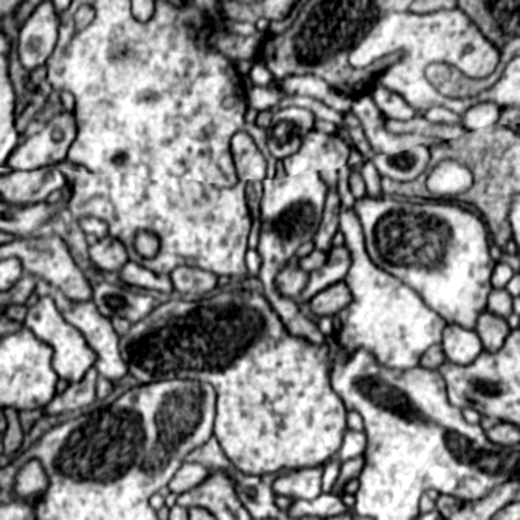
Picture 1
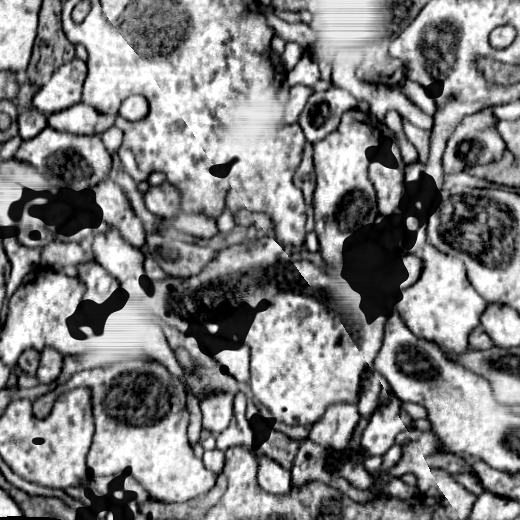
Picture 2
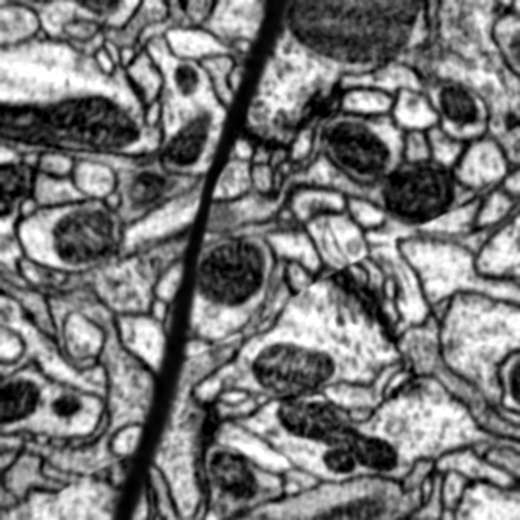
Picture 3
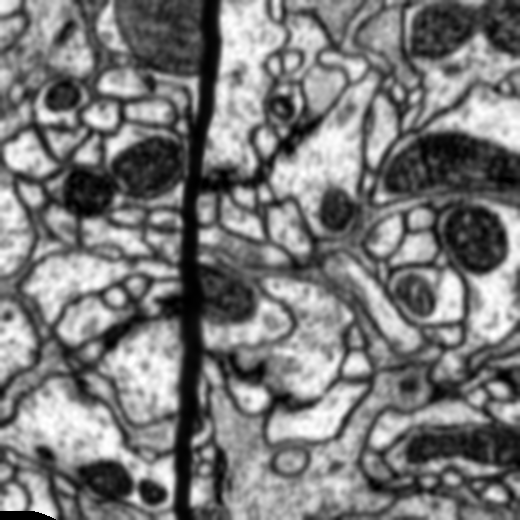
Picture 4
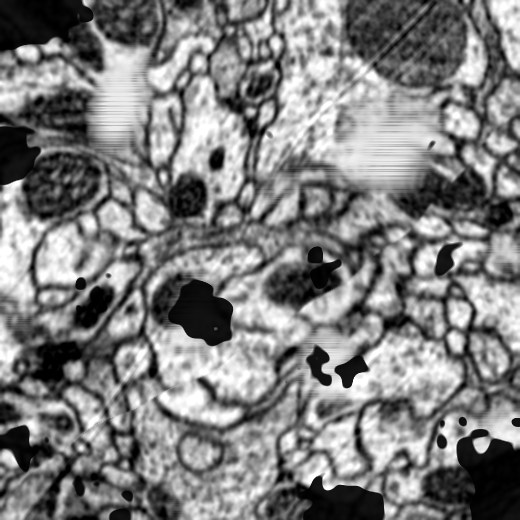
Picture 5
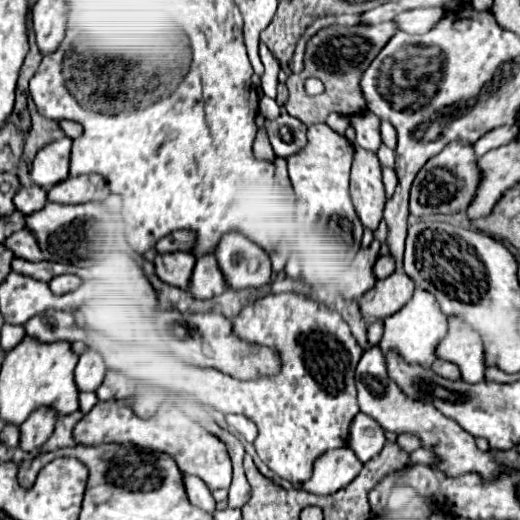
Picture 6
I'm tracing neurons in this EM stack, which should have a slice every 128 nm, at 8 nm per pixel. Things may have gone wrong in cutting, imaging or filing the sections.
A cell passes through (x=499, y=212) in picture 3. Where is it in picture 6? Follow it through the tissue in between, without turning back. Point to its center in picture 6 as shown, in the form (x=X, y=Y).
(x=305, y=411)

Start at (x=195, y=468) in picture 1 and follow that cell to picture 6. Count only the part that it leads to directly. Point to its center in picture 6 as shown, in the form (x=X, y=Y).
(x=170, y=432)

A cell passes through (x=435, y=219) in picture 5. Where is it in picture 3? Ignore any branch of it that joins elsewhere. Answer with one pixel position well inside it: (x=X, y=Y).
(x=302, y=203)

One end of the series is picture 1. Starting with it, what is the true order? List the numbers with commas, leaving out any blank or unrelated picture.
1, 2, 6, 5, 4, 3

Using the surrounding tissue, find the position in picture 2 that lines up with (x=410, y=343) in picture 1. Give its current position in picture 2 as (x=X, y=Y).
(x=464, y=331)

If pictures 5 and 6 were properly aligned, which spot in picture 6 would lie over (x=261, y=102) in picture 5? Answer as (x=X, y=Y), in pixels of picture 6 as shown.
(x=272, y=144)

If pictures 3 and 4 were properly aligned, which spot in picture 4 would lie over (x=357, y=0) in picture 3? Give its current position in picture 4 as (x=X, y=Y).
(x=187, y=10)

